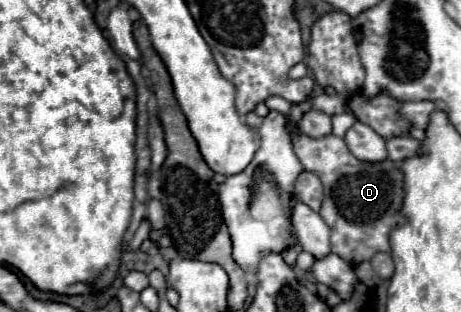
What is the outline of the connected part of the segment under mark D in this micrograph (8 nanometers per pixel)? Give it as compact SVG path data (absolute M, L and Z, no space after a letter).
M292 135L294 153L300 159L304 171L316 173L324 185L322 219L330 227L332 253L340 255L352 265L372 259L380 251L390 251L388 235L396 227L400 217L400 205L404 197L400 163L390 159L382 163L362 163L348 151L344 139L328 135L326 139L310 139L306 135Z

